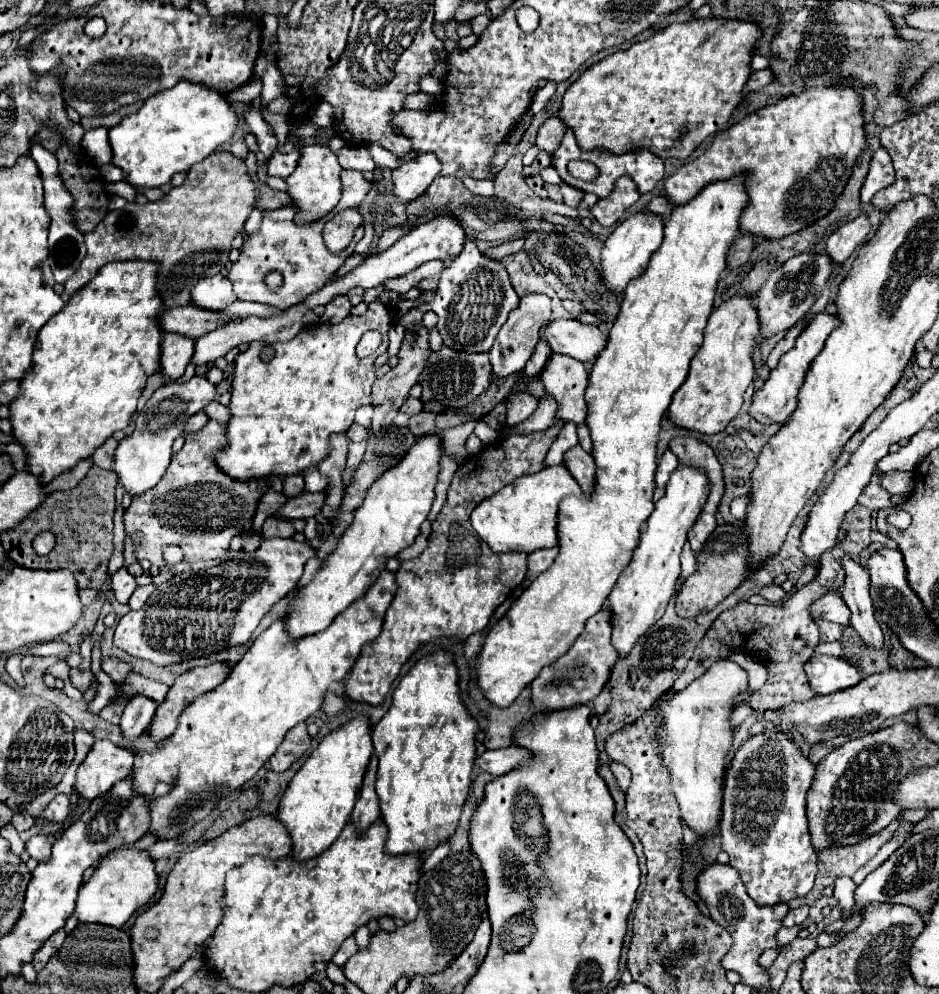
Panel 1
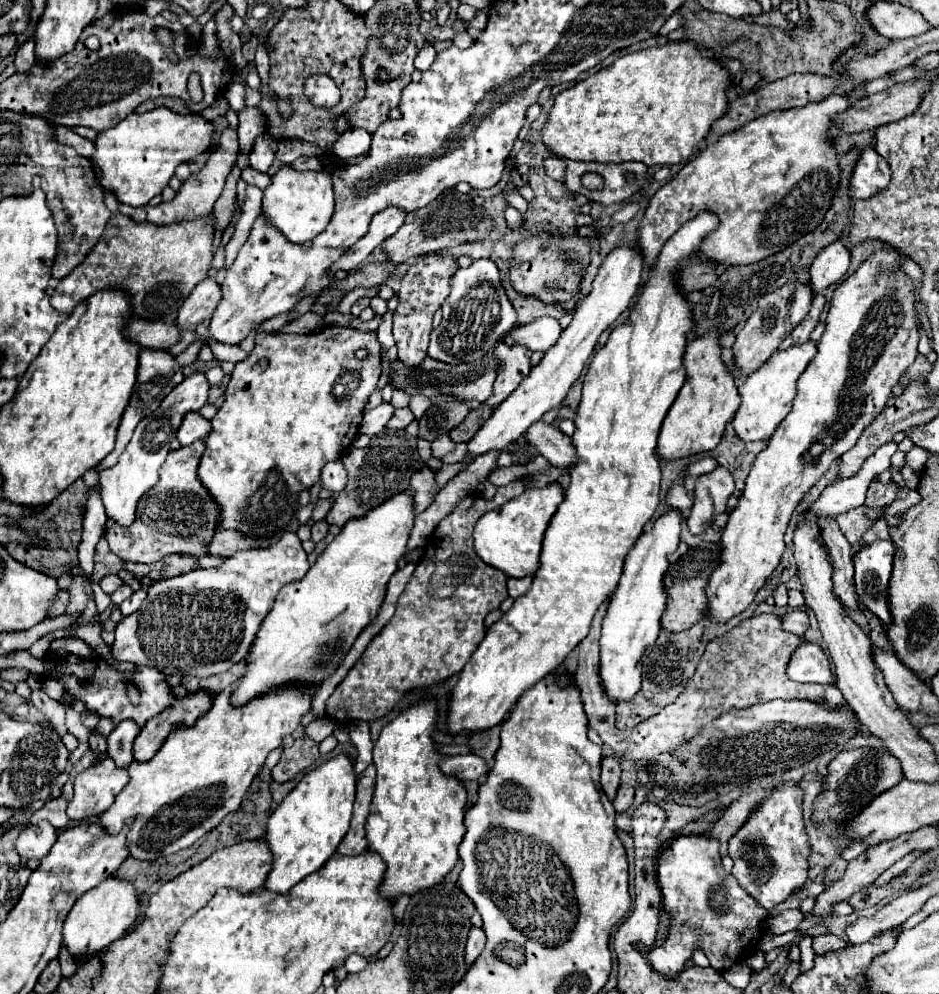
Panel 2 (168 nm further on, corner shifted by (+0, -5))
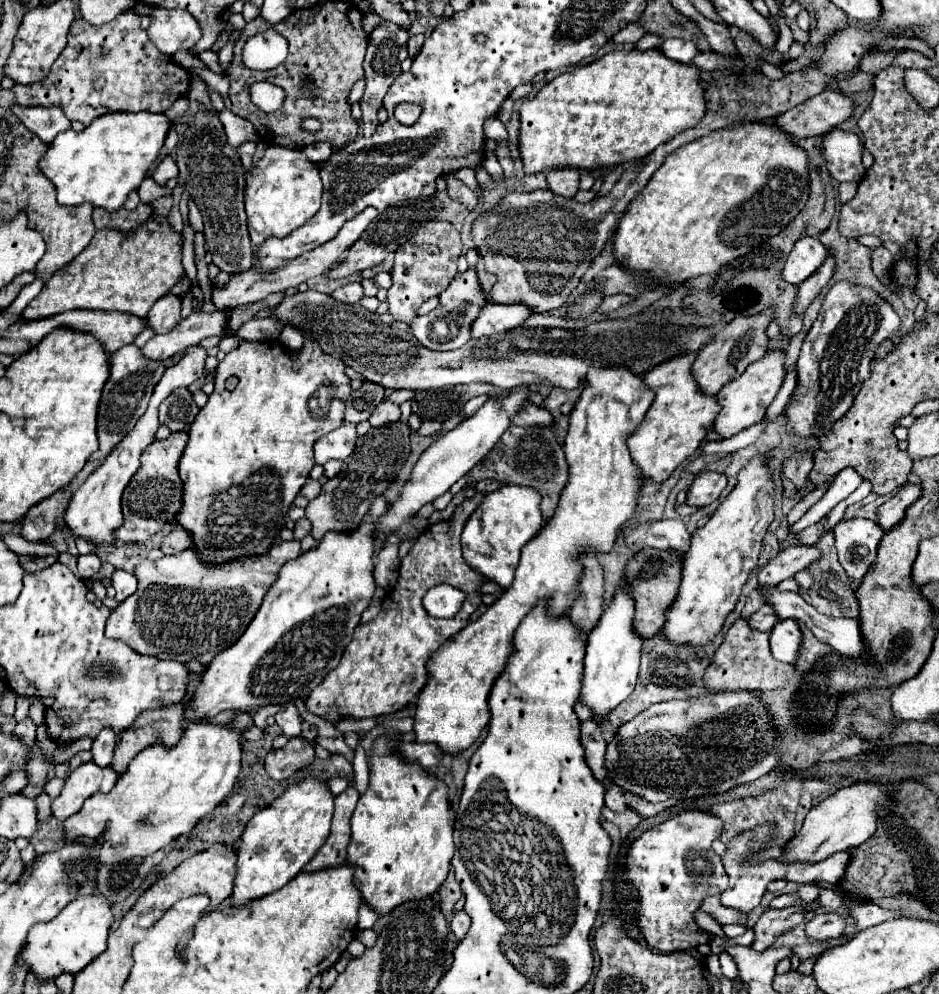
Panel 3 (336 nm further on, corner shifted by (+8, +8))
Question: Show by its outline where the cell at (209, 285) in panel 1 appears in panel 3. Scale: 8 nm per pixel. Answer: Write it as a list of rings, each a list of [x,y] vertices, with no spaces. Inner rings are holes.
[[[167,294],[163,300],[151,308],[151,316],[147,316],[149,328],[153,328],[157,334],[171,332],[181,320],[181,296]]]

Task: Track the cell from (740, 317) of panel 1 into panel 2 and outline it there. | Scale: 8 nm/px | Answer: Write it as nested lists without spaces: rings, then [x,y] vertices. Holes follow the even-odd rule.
[[[721,329],[709,331],[703,337],[697,337],[695,341],[687,343],[685,359],[683,359],[687,377],[659,433],[657,457],[663,461],[685,459],[685,457],[715,449],[721,441],[725,425],[733,419],[735,411],[739,409],[741,399],[735,387],[735,377],[729,373],[727,365],[721,361],[719,333],[723,331]]]

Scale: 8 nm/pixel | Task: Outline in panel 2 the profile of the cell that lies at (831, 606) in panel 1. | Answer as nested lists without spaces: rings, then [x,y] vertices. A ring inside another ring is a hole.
[[[789,611],[781,617],[781,625],[787,633],[795,633],[795,635],[803,635],[809,627],[809,617],[805,611]]]

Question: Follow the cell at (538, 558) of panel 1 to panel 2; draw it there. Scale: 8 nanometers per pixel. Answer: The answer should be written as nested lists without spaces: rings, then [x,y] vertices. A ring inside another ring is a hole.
[[[525,577],[525,579],[509,579],[507,581],[507,589],[509,589],[509,597],[517,599],[521,595],[525,595],[525,591],[529,589],[533,577]]]

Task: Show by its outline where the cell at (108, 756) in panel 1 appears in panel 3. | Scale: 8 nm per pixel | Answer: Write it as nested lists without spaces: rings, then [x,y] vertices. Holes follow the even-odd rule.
[[[93,760],[81,764],[67,776],[61,794],[51,804],[53,816],[59,820],[67,820],[81,810],[87,798],[97,792],[109,792],[115,782],[117,774],[111,766],[97,766]]]

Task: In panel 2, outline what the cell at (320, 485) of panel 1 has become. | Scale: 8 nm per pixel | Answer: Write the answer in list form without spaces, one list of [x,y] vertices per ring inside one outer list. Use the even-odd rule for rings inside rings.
[[[331,461],[323,467],[323,473],[321,473],[321,481],[323,481],[323,487],[329,489],[331,493],[339,493],[345,489],[345,483],[347,483],[347,471],[343,467],[341,461]]]

